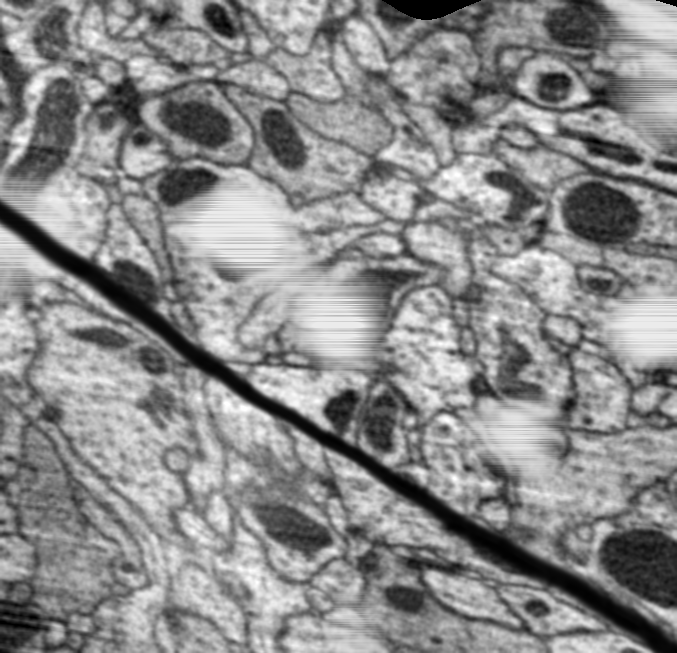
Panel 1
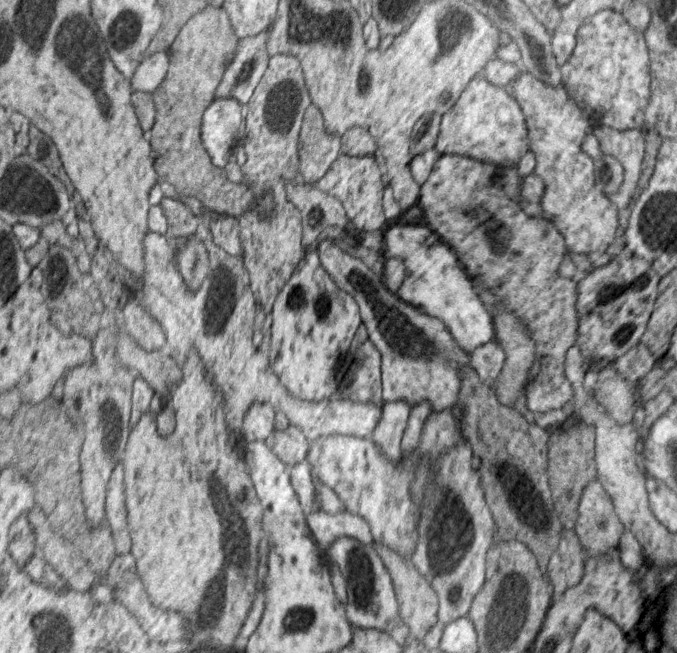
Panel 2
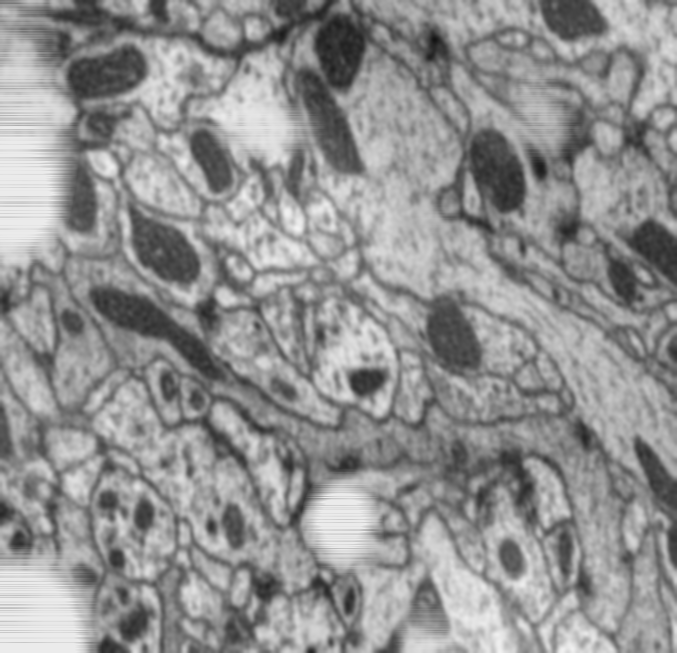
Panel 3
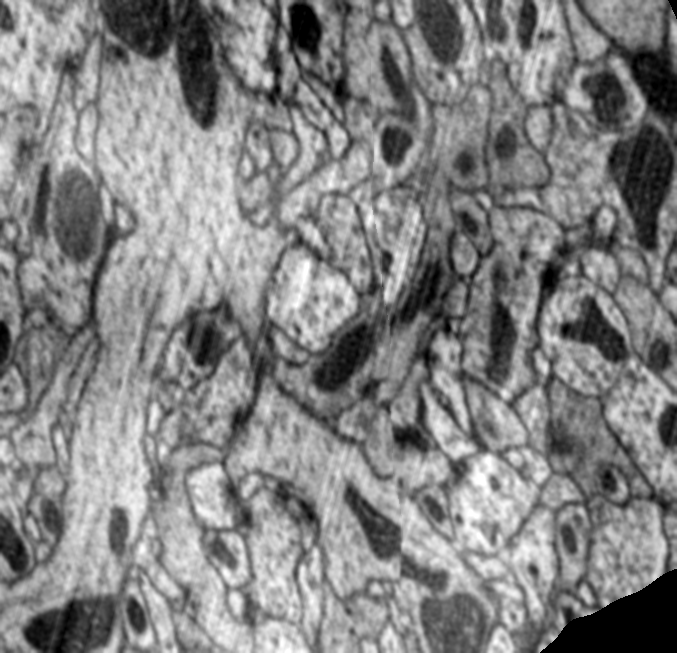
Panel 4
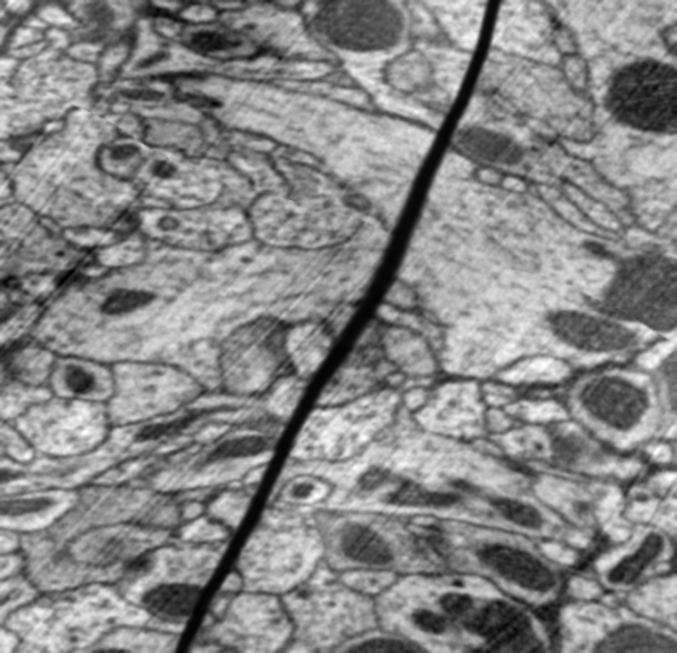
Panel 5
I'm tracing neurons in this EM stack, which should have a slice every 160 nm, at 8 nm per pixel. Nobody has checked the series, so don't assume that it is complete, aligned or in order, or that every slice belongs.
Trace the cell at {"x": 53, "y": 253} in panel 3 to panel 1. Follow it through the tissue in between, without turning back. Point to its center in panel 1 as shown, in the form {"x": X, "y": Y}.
{"x": 256, "y": 76}

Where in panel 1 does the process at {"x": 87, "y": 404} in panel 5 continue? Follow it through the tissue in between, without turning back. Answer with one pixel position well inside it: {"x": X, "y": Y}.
{"x": 602, "y": 397}

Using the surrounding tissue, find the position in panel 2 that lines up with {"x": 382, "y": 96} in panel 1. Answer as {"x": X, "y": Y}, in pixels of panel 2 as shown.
{"x": 622, "y": 454}

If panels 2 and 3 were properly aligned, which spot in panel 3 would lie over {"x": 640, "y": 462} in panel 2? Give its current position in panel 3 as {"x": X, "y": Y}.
{"x": 11, "y": 393}

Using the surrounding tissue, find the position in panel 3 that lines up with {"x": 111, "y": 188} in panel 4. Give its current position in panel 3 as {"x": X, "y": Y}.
{"x": 451, "y": 162}

